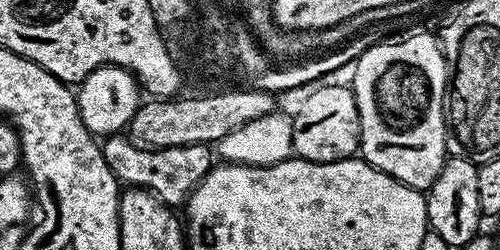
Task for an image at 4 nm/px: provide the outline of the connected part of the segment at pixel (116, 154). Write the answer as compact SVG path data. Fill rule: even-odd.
M113 134L103 141L106 166L116 175L121 185L134 188L145 188L169 206L187 205L192 192L206 178L206 174L214 167L214 152L207 144L191 144L190 146L170 146L162 150L139 148L127 135Z

